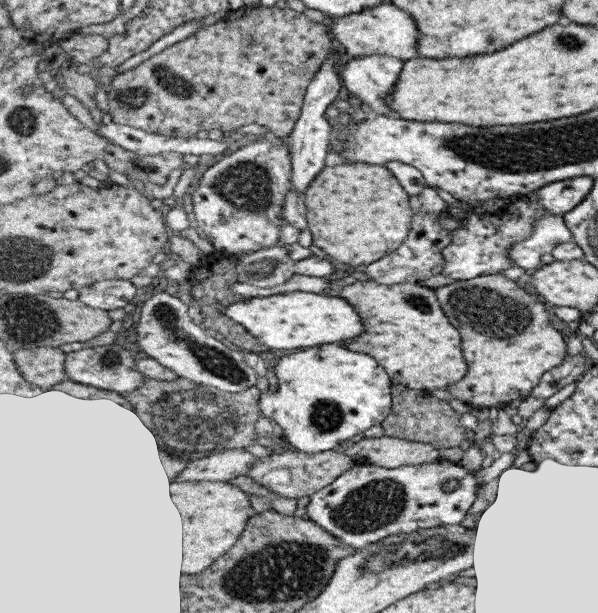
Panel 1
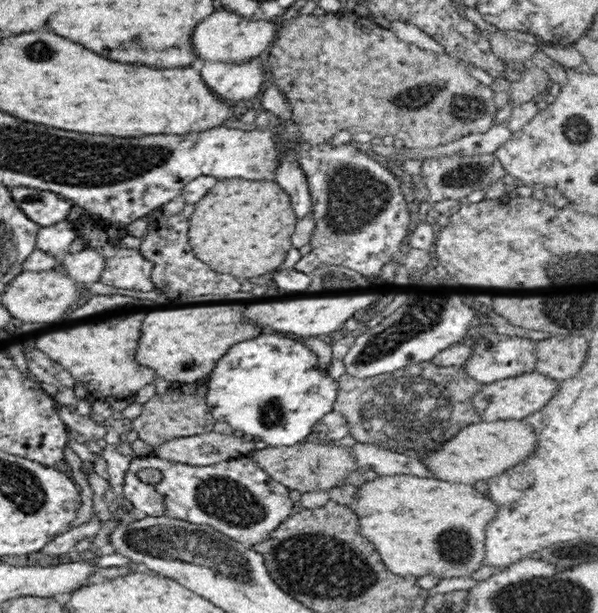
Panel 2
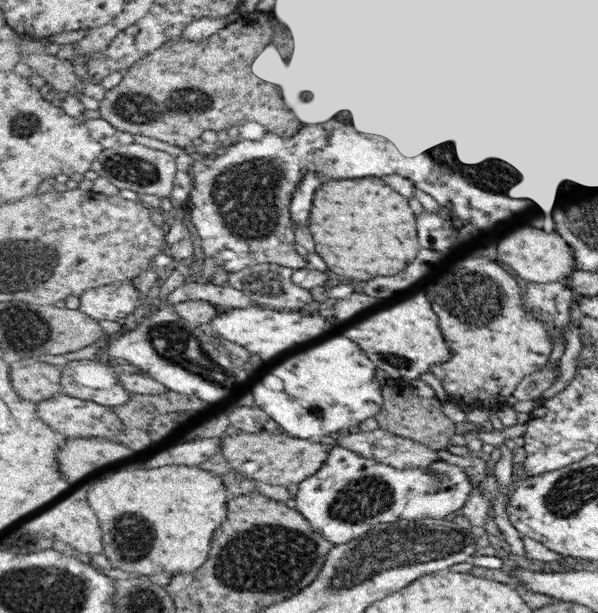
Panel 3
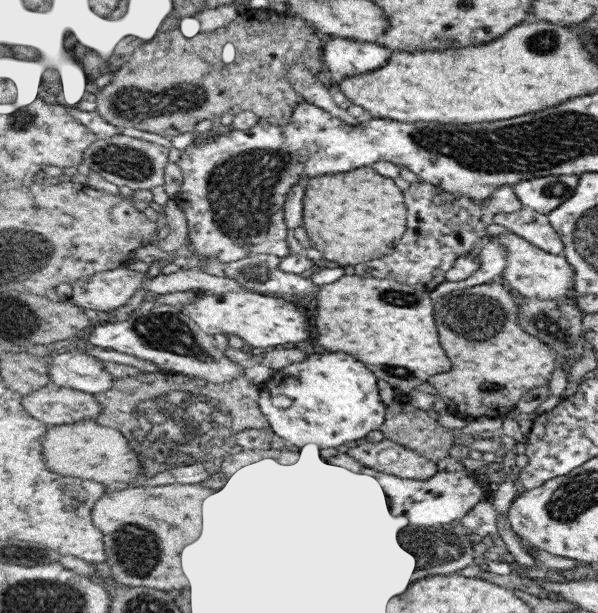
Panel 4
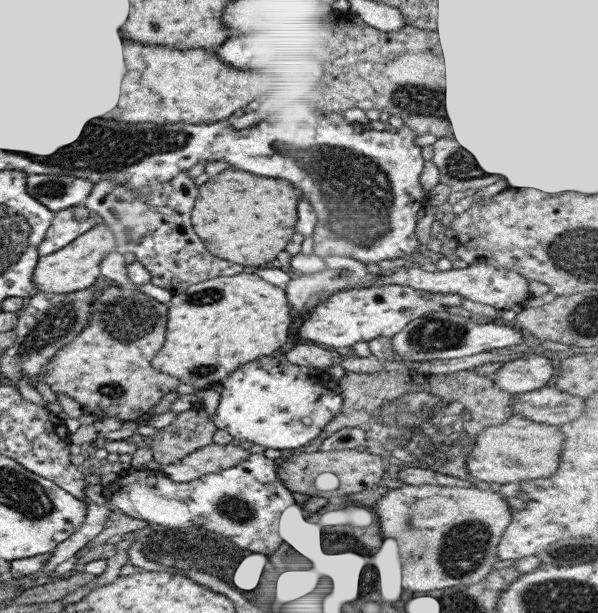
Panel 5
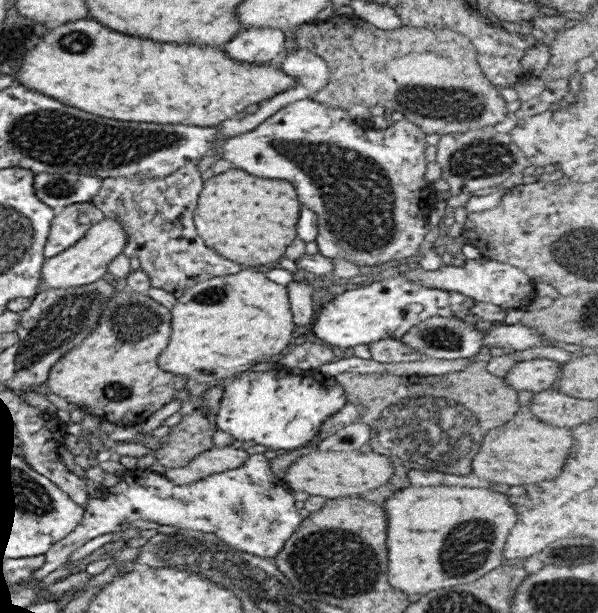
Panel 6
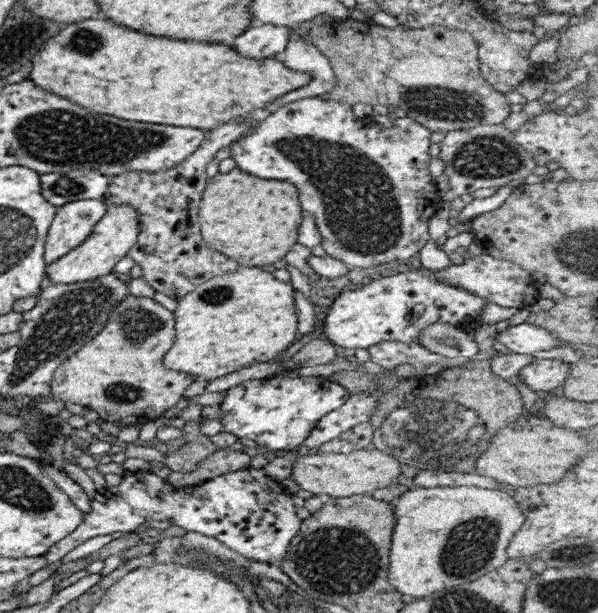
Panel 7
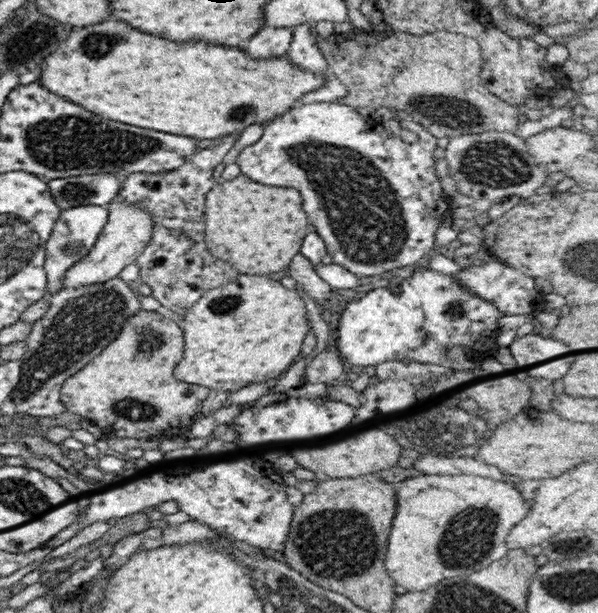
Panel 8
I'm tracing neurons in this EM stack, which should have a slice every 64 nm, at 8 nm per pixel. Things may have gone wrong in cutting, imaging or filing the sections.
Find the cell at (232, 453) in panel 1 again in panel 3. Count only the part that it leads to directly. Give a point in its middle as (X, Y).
(194, 453)

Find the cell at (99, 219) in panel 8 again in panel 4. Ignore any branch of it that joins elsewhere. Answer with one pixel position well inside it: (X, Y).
(531, 227)

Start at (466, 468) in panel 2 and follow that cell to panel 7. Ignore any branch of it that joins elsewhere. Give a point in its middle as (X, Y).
(533, 449)

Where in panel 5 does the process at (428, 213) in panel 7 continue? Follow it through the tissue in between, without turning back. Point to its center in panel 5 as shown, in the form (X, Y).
(366, 187)

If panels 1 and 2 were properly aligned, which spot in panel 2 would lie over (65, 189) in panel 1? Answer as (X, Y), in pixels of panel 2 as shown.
(534, 204)

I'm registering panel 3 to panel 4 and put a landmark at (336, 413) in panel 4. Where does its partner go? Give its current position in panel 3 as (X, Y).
(329, 400)

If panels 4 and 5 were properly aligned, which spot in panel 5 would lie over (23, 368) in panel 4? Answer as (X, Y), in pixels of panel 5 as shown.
(574, 368)

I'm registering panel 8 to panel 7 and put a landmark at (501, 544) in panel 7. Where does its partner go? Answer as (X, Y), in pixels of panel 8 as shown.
(498, 535)

